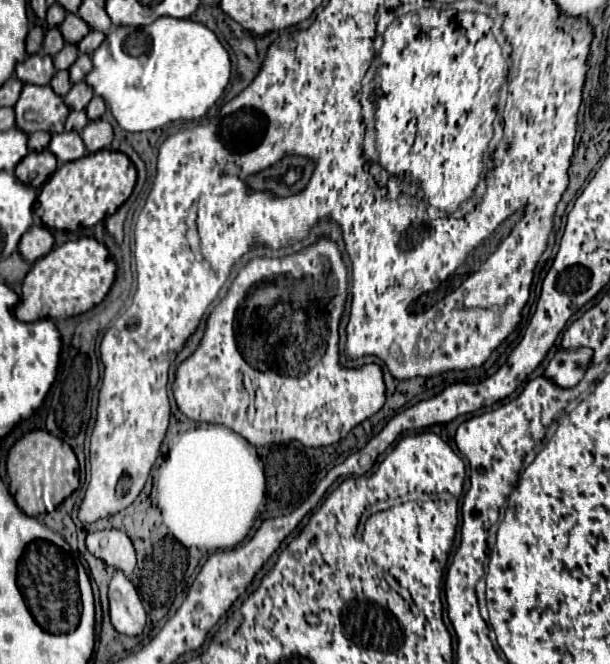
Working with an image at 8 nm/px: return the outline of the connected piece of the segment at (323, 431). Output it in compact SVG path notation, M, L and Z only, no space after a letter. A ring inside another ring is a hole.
M321 238L315 246L309 246L309 248L305 248L303 252L299 252L299 254L293 254L293 256L287 256L287 258L255 258L255 260L251 260L245 268L241 268L239 270L239 274L237 274L237 278L235 278L235 282L231 284L231 288L229 288L229 292L227 292L227 296L219 302L219 306L215 306L215 310L211 312L211 316L209 316L209 320L207 320L207 330L205 330L205 336L203 336L203 340L201 340L201 346L195 350L195 354L191 354L181 366L179 366L179 370L177 370L177 376L175 376L175 384L173 384L173 394L175 394L175 400L177 400L177 406L179 406L179 410L187 416L187 418L193 418L193 420L197 420L197 422L209 422L209 424L221 424L221 426L227 426L227 428L231 428L233 432L237 432L239 436L243 436L249 444L253 444L255 448L259 448L259 446L265 446L265 444L283 444L283 442L289 442L289 440L297 440L297 442L301 442L303 446L311 446L311 448L321 448L321 446L329 446L329 444L335 444L335 442L339 442L341 438L345 438L357 424L361 424L363 420L367 420L369 416L373 416L375 412L379 412L381 410L381 406L385 404L385 384L383 384L383 374L381 374L381 368L377 366L377 364L367 364L367 366L363 366L363 368L357 368L357 370L353 370L353 368L345 368L345 366L341 366L339 364L339 352L337 352L337 342L339 342L339 320L341 320L341 314L343 314L343 304L345 304L345 288L347 288L347 270L345 270L345 264L343 264L343 260L341 260L341 254L339 254L339 248L337 248L337 244L333 244L333 242L329 242L327 238ZM233 286L235 288L245 288L245 296L241 294L241 292L237 292L237 296L235 296L235 290L233 290Z

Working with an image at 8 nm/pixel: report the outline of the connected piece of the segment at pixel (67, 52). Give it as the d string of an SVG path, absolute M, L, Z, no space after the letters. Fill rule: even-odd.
M65 44L65 48L61 52L57 52L57 56L53 56L53 62L55 62L55 68L57 70L65 70L69 68L79 56L79 50L75 44Z

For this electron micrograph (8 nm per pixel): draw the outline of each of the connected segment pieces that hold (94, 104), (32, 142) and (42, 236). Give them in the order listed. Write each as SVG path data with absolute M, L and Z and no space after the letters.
M93 96L91 102L87 104L85 112L87 112L89 120L97 120L97 118L101 118L101 116L105 114L105 100L103 100L101 96Z
M33 132L29 134L29 148L35 152L41 152L49 146L49 140L51 140L49 132Z
M31 226L19 242L19 252L29 264L33 264L41 256L45 256L53 248L53 244L55 244L55 240L53 240L53 234L49 232L49 228Z

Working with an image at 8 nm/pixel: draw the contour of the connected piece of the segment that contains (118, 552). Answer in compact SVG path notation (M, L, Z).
M97 530L87 536L87 548L111 568L123 570L127 576L135 568L135 550L131 538L123 530Z

